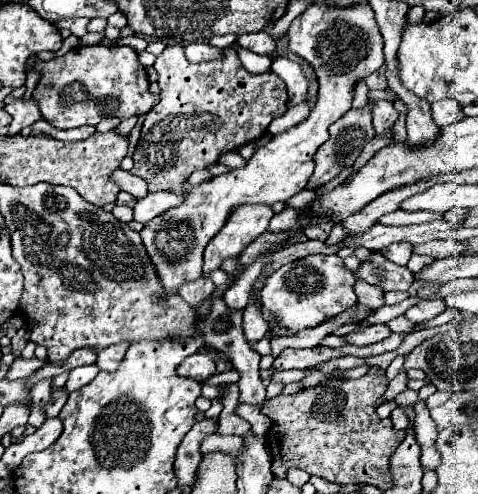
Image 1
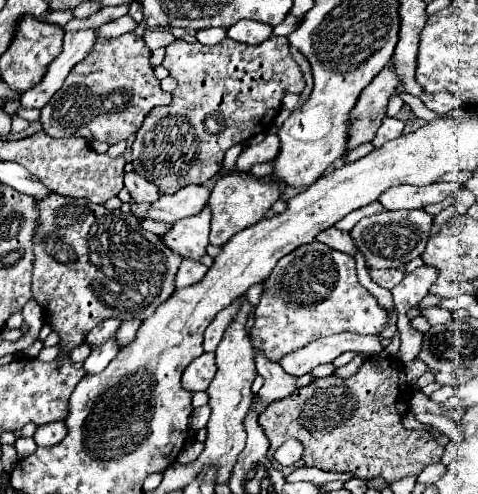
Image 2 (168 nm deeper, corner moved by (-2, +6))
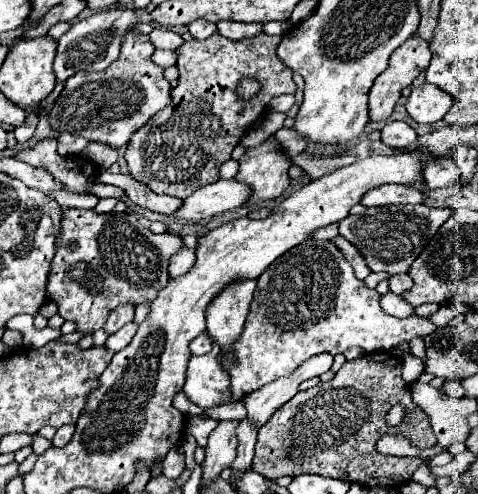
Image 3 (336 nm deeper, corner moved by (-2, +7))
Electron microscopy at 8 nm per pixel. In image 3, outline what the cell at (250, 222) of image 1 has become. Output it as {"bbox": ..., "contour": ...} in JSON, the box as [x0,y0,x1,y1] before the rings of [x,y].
{"bbox":[235,134,291,204],"contour":[[[271,134],[261,146],[249,148],[241,156],[235,180],[253,188],[253,200],[249,200],[249,204],[261,204],[263,200],[273,200],[287,190],[291,182],[287,174],[289,166],[289,154],[279,148]]]}

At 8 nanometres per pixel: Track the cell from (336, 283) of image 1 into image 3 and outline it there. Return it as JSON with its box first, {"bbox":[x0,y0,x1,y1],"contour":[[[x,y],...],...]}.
{"bbox":[219,240,435,400],"contour":[[[305,240],[301,248],[293,248],[293,252],[285,252],[281,260],[275,260],[259,278],[257,290],[251,302],[249,316],[245,320],[243,332],[237,342],[229,348],[229,356],[219,352],[219,364],[223,364],[225,372],[230,376],[230,389],[233,400],[241,400],[249,392],[277,380],[289,376],[301,362],[309,360],[309,356],[329,352],[343,354],[351,346],[359,346],[363,352],[387,352],[393,346],[403,342],[411,342],[413,338],[425,338],[435,332],[435,324],[427,318],[419,318],[411,314],[409,318],[393,318],[385,314],[379,306],[379,294],[369,290],[361,280],[355,278],[351,264],[343,258],[343,254],[335,248],[333,242],[323,240]]]}

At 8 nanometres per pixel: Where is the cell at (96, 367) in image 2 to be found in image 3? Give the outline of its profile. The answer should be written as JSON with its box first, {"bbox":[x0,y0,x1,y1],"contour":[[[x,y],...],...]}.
{"bbox":[105,322,139,352],"contour":[[[129,322],[129,324],[125,324],[119,332],[111,334],[111,336],[107,338],[105,348],[107,348],[107,350],[111,350],[111,352],[119,352],[119,350],[123,350],[123,348],[131,342],[131,338],[135,336],[137,328],[139,328],[139,324],[137,324],[137,322]]]}

